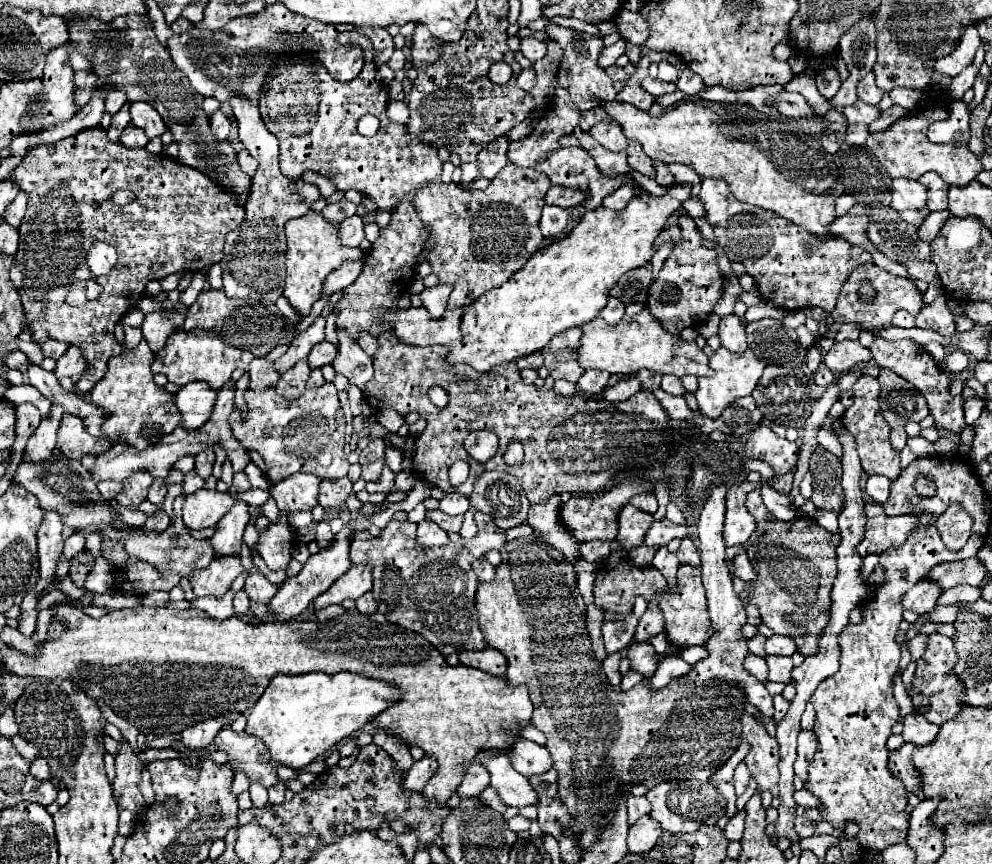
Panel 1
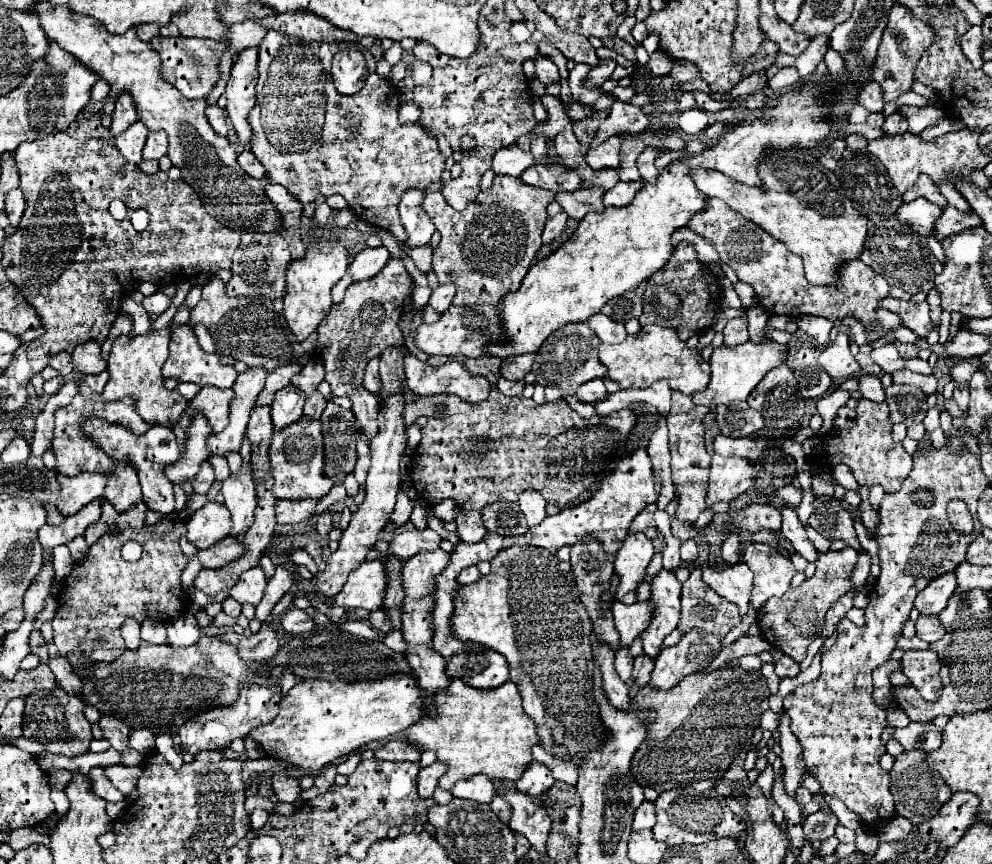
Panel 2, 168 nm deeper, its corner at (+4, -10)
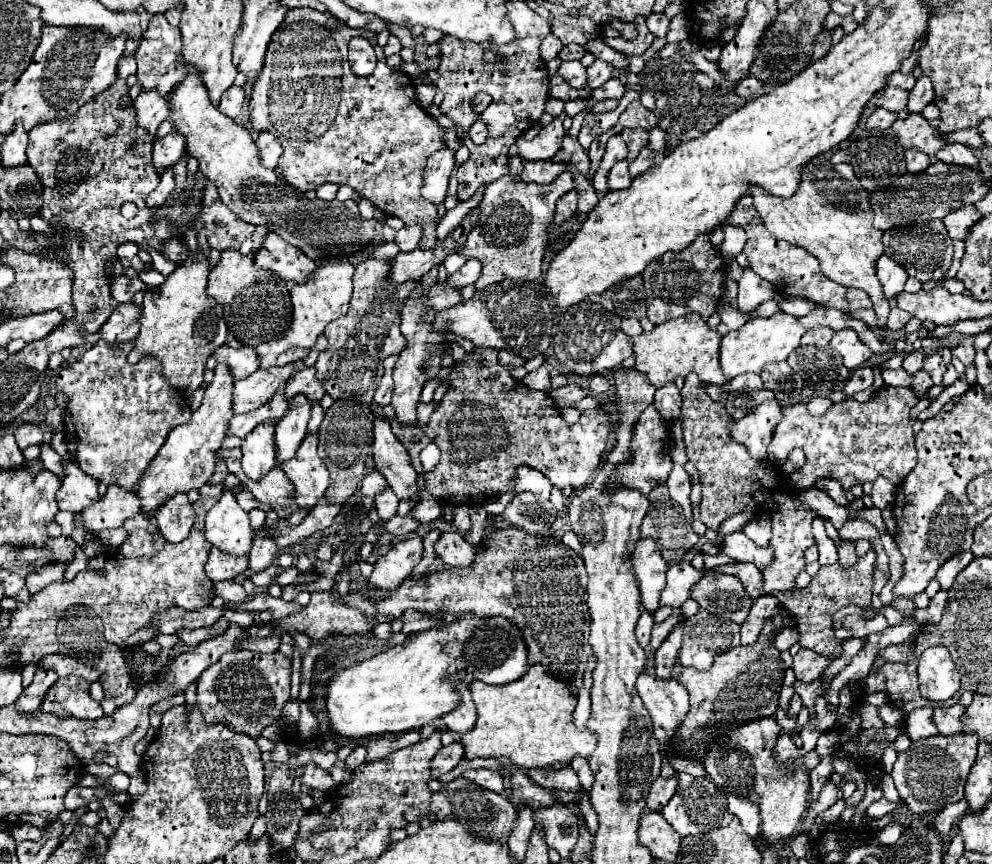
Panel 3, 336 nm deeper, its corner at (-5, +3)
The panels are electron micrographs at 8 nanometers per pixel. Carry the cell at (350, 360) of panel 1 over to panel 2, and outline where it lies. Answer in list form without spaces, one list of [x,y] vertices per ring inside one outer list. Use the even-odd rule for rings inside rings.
[[[354,387],[348,397],[352,401],[352,413],[356,415],[360,427],[366,431],[368,439],[372,439],[378,429],[378,421],[376,421],[378,411],[380,411],[378,399],[364,387]]]

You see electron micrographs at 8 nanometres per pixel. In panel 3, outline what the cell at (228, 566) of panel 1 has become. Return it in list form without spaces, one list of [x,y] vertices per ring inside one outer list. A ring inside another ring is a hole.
[[[217,548],[211,550],[209,560],[207,560],[207,576],[217,582],[217,580],[231,580],[237,574],[245,572],[249,568],[249,558],[235,558],[231,554],[219,552]]]

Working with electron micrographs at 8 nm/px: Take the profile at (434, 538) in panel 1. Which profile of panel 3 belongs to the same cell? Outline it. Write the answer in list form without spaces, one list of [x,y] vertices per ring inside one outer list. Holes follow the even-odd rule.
[[[459,684],[459,694],[463,696],[461,706],[459,706],[457,710],[445,714],[445,716],[443,716],[443,722],[445,722],[445,726],[447,726],[449,730],[453,730],[453,732],[457,732],[457,734],[461,736],[461,734],[469,732],[469,730],[475,726],[477,708],[475,708],[475,704],[473,704],[473,700],[471,700],[471,694],[469,694],[469,690],[465,688],[465,684]]]

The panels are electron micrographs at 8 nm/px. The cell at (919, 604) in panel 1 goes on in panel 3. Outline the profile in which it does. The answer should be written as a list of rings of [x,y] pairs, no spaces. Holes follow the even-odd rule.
[[[971,550],[967,552],[957,552],[955,556],[951,556],[951,560],[947,560],[947,564],[943,564],[937,572],[937,580],[941,584],[943,590],[949,590],[951,584],[955,582],[955,576],[975,558],[975,554]]]

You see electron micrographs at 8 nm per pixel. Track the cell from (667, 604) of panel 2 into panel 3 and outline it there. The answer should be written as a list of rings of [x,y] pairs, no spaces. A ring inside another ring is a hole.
[[[677,626],[655,654],[655,674],[659,680],[671,678],[671,670],[677,662],[677,654],[681,648],[681,634],[683,634],[683,626]]]

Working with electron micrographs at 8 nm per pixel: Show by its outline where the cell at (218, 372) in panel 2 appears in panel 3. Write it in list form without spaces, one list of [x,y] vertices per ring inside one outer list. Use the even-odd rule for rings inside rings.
[[[221,346],[213,356],[217,358],[217,362],[229,364],[235,378],[247,378],[251,372],[257,372],[259,366],[261,366],[261,360],[259,360],[257,352],[249,346],[243,346],[239,350]]]

